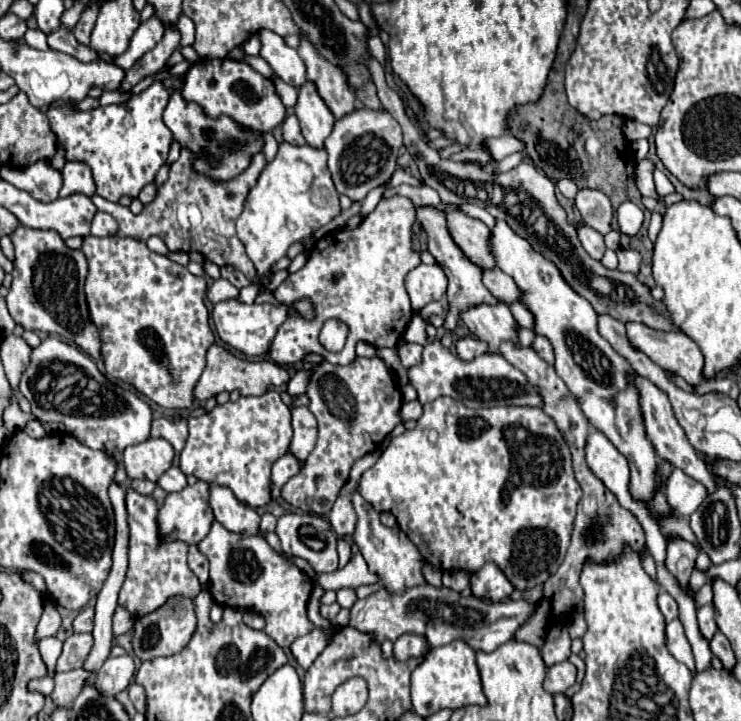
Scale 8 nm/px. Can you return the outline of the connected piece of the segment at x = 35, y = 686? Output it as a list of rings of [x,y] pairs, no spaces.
[[[51,676],[33,678],[27,688],[29,688],[31,692],[41,692],[43,696],[47,696],[47,694],[51,694],[51,690],[53,690],[53,678],[51,678]]]

